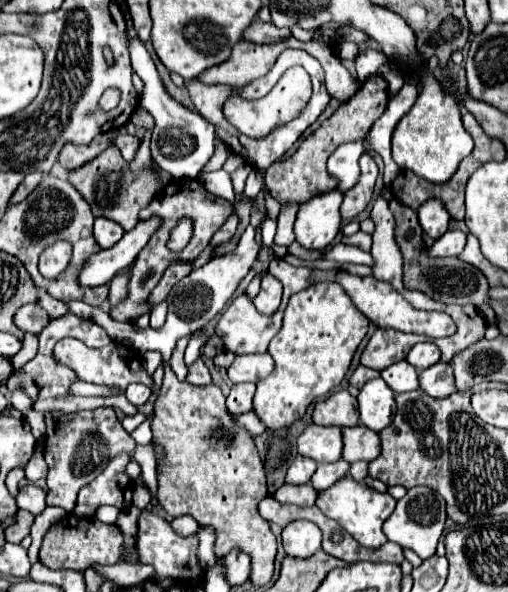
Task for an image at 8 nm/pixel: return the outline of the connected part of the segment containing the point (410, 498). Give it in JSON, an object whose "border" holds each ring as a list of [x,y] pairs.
{"border":[[[415,486],[397,502],[395,512],[383,524],[383,532],[391,542],[403,548],[411,548],[415,554],[419,554],[425,560],[435,554],[437,542],[445,528],[445,520],[447,520],[447,514],[445,514],[443,498],[427,486]]]}

